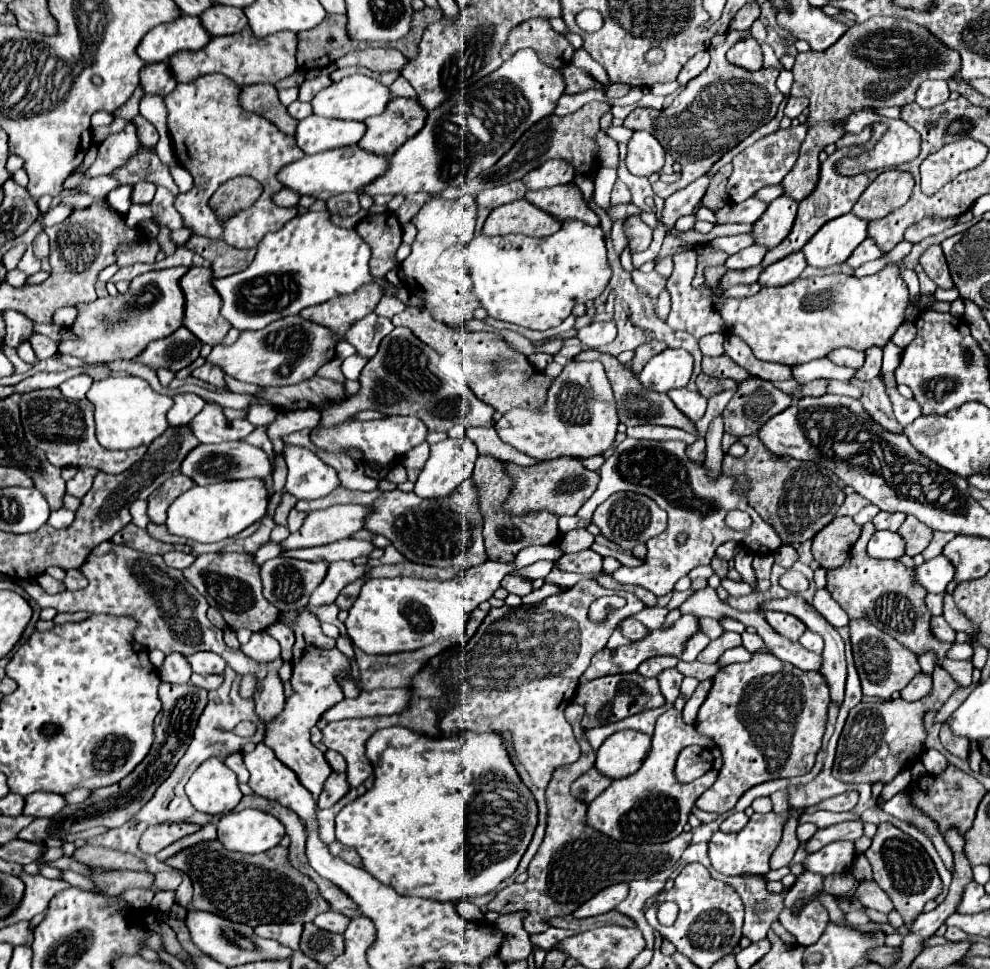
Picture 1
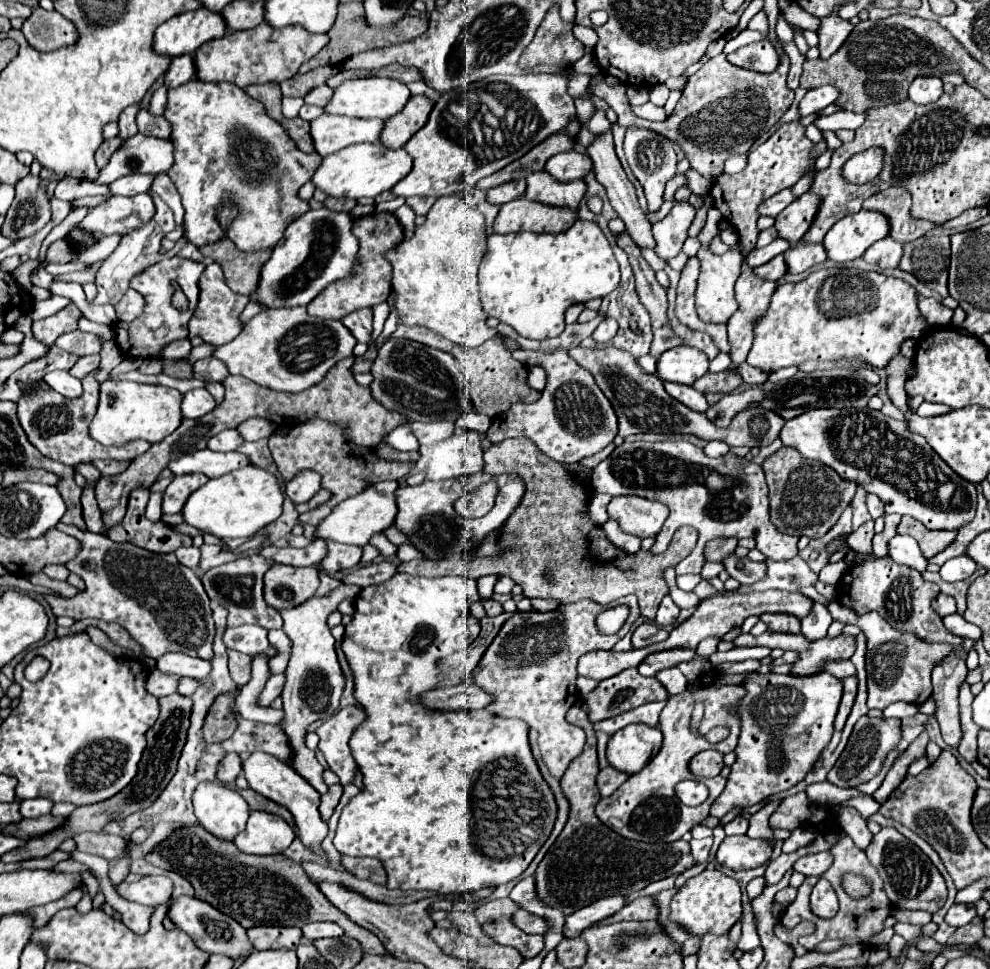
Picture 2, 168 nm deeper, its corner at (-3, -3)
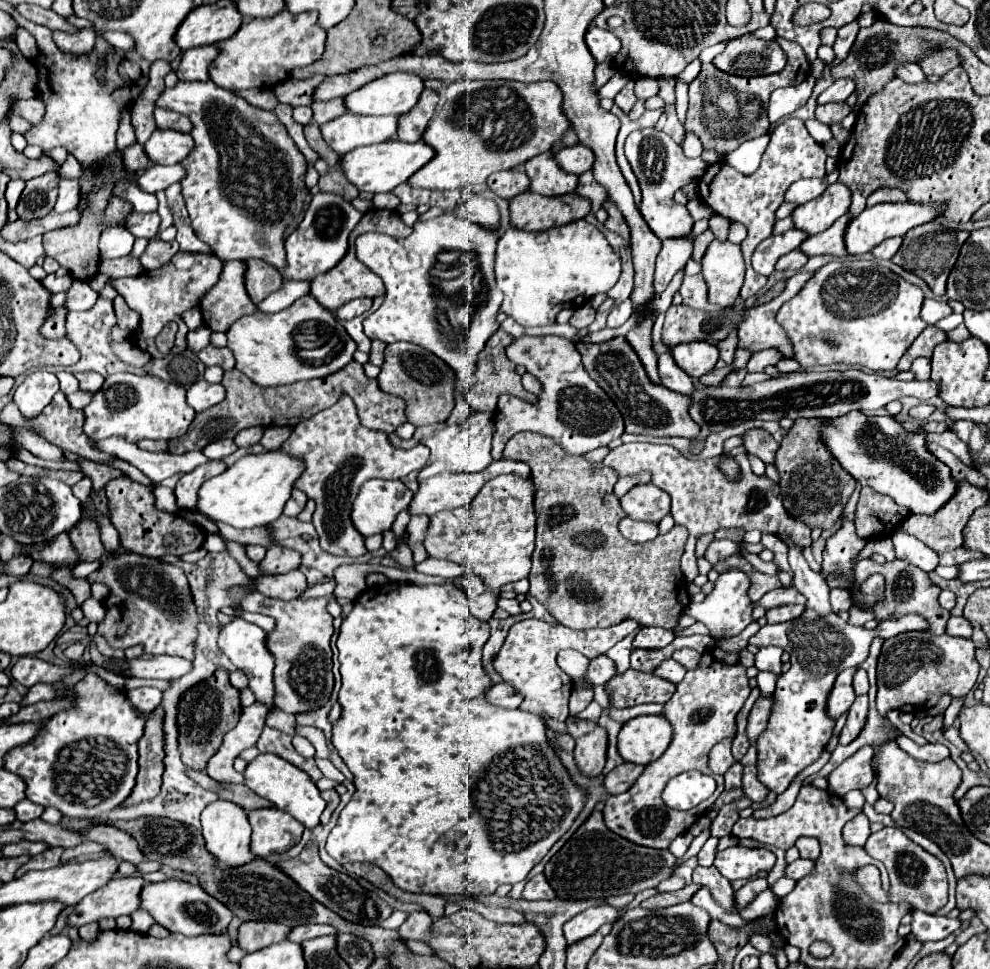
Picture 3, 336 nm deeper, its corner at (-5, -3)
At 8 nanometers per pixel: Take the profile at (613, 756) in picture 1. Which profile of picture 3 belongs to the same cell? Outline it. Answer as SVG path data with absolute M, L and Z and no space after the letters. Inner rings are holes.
M640 715L624 723L618 735L618 751L628 763L648 765L656 761L672 741L672 725L664 715Z

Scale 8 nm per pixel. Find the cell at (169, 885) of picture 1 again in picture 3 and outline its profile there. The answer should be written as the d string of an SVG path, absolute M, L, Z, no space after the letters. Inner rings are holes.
M114 877L102 889L86 895L66 919L66 927L82 927L100 919L116 919L130 915L138 909L138 889L142 889L142 877Z

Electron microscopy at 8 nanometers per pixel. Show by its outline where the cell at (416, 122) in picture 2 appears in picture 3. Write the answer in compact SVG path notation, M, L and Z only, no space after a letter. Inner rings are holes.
M424 89L418 105L410 113L404 113L400 117L400 121L398 121L398 139L400 141L418 141L418 139L422 139L432 115L434 115L436 103L438 103L438 93L434 89Z

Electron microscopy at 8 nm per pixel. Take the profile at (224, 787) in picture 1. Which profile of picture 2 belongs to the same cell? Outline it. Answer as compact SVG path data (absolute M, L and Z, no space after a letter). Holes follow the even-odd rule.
M202 781L194 795L194 813L204 829L232 841L248 819L248 803L220 781Z

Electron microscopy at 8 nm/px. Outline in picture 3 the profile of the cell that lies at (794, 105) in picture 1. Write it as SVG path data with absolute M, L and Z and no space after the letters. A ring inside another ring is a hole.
M838 79L832 87L828 87L820 97L818 103L838 103L838 101L846 101L850 97L850 93L856 89L856 83L852 79Z

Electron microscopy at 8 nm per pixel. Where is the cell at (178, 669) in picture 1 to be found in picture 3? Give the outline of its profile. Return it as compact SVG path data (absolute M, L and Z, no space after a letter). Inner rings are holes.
M140 687L140 689L132 689L126 693L126 697L130 699L132 707L142 715L148 717L162 699L162 691L160 689L152 689L152 687Z

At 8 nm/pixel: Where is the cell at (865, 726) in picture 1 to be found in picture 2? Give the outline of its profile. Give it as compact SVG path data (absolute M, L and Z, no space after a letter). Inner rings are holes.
M862 715L854 725L854 731L852 731L852 735L848 739L846 749L842 751L836 765L828 773L828 781L838 785L838 787L858 787L860 783L870 781L872 777L876 777L880 773L880 769L882 769L882 765L886 761L886 755L892 749L896 749L900 739L902 739L900 719Z

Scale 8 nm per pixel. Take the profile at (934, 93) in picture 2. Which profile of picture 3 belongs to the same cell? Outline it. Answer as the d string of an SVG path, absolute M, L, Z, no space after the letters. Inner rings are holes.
M902 63L896 67L896 77L900 77L906 83L922 83L926 81L926 75L922 69L918 69L916 63Z

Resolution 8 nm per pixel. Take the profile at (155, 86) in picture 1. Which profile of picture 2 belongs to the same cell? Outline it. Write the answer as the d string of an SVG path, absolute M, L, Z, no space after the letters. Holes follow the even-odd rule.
M180 55L176 59L172 59L166 75L164 75L164 87L166 89L174 89L178 85L188 83L190 79L194 79L194 61L192 55Z

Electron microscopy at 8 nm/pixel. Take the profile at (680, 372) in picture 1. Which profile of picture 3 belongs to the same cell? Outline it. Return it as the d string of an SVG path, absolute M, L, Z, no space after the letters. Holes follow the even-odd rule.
M690 341L690 343L676 345L672 349L672 355L678 367L684 369L690 377L702 377L704 373L714 369L720 351L710 341Z

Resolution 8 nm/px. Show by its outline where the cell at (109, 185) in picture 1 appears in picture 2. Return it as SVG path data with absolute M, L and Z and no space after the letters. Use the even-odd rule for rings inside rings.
M128 175L112 181L108 185L112 195L138 195L148 191L148 185L152 183L154 175Z

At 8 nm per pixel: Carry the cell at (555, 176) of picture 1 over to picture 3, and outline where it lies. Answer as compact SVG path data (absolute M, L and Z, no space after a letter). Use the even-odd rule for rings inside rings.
M576 143L572 147L560 147L556 151L556 161L564 171L574 173L574 175L582 175L592 169L594 153L588 147Z

